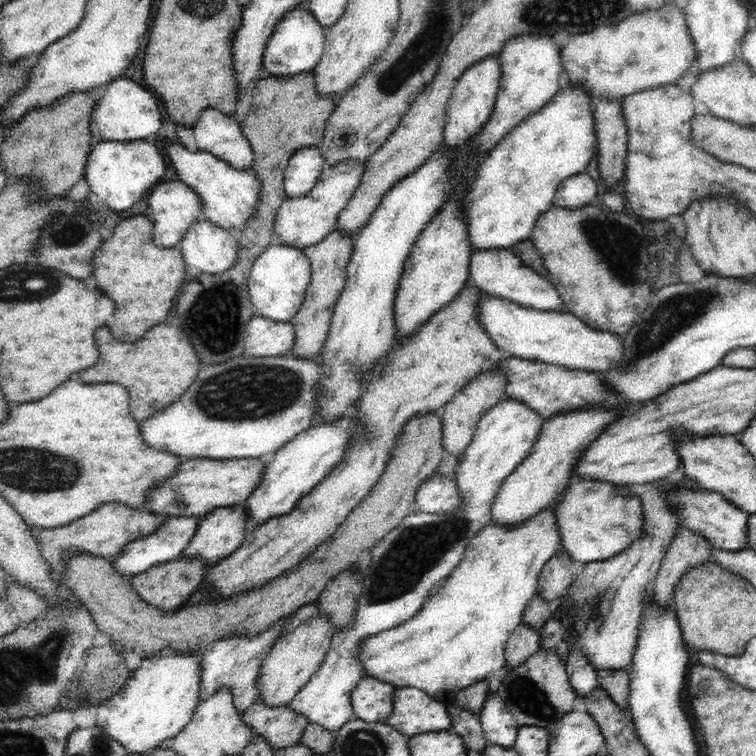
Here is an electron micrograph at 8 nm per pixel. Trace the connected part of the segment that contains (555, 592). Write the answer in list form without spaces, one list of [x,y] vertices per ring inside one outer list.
[[[563,548],[552,555],[550,560],[546,560],[537,582],[536,594],[553,604],[560,596],[567,594],[574,577],[570,564],[572,564],[572,559]]]

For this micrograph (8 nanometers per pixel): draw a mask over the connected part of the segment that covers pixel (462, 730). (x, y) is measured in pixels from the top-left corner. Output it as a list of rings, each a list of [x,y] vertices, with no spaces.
[[[450,704],[450,719],[452,719],[450,730],[461,735],[468,749],[480,752],[485,750],[487,744],[477,714],[456,704]]]

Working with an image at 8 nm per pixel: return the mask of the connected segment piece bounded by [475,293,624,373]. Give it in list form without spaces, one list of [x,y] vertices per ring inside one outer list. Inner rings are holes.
[[[482,294],[475,316],[503,356],[595,373],[610,370],[612,366],[622,362],[624,348],[622,348],[622,339],[617,334],[605,329],[590,328],[578,316],[566,311],[534,310],[532,307],[510,302],[508,299]]]

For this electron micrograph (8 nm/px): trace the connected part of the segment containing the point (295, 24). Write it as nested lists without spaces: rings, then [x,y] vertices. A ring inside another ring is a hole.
[[[307,2],[286,13],[273,30],[266,43],[263,66],[274,77],[296,77],[300,73],[310,73],[320,60],[325,49],[325,31],[310,12]]]

